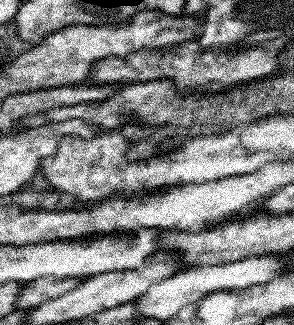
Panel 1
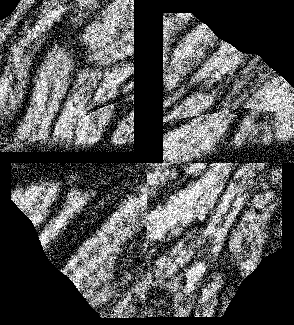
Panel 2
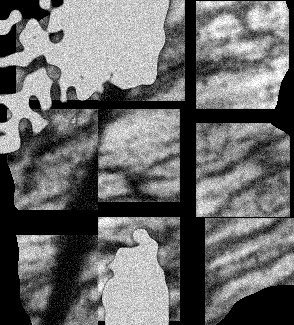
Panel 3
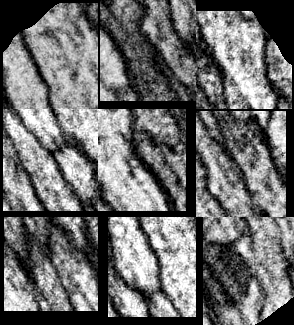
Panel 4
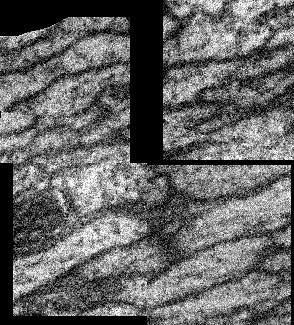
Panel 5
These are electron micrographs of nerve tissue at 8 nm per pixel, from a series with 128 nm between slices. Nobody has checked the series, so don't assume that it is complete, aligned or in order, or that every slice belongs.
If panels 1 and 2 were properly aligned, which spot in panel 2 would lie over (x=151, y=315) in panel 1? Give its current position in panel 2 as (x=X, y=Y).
(x=13, y=51)

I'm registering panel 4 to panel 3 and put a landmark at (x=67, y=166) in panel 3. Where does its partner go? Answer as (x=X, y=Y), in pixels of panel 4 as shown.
(x=265, y=227)

